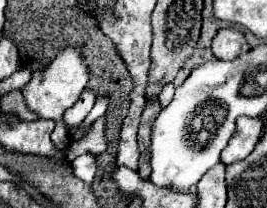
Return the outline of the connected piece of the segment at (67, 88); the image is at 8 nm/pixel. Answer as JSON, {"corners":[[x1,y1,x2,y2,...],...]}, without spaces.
{"corners":[[65,49,61,55,57,55,57,59,49,67,33,73,29,85,21,91,23,99,25,99,25,105,33,113,37,113,43,119,53,119,55,121,56,126,51,134,51,140,55,147,61,151,65,150,71,141,64,123,61,123,63,113,65,113,65,109,69,109,71,105,77,103,81,91,87,85,87,79,89,79,87,77,87,67,85,67,85,61,81,59,81,53,77,49]]}

